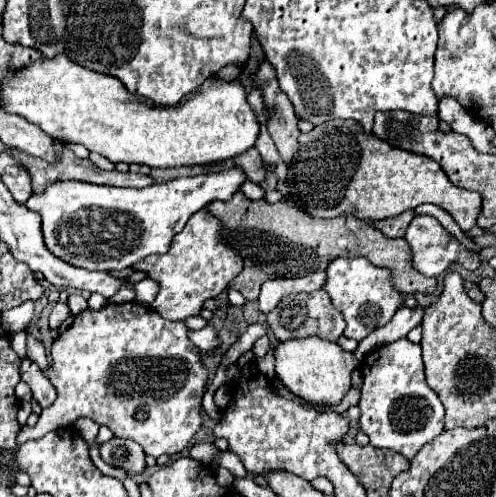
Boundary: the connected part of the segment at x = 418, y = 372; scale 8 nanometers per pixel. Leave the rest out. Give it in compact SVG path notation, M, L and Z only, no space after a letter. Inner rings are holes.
M402 338L370 358L360 366L364 386L360 392L360 430L370 438L370 446L396 450L412 460L418 450L432 442L444 428L444 406L438 394L424 380L424 362L420 344Z

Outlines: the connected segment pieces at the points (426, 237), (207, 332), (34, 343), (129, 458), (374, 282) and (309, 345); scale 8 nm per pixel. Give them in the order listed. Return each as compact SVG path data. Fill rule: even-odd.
M416 216L408 230L406 230L406 236L404 236L412 248L412 262L416 266L416 270L420 270L424 276L440 276L444 270L448 270L454 262L462 264L464 268L468 270L476 270L480 266L478 258L476 256L470 256L470 252L456 240L450 240L446 230L442 228L442 224L432 218L432 216Z
M204 326L202 330L188 330L188 338L196 344L198 350L202 350L202 354L212 352L220 344L216 338L216 330L210 326Z
M28 338L28 358L34 360L34 362L40 366L40 370L48 370L48 368L50 368L48 358L46 358L46 354L44 354L42 342L38 342L38 340L34 340L34 338Z
M112 438L104 444L100 444L100 454L102 460L114 468L122 468L128 474L142 474L146 466L146 454L140 444L134 440L122 440L122 438Z
M334 258L326 268L326 282L322 290L330 296L334 308L340 310L346 320L344 336L358 342L374 328L388 324L402 306L402 294L392 282L392 272L388 268L370 264L366 258Z
M304 338L304 340L288 340L282 342L276 350L276 376L282 380L286 388L290 388L296 396L304 398L312 404L338 404L344 394L350 390L350 374L356 370L356 360L352 352L344 352L336 342L320 340L320 338Z

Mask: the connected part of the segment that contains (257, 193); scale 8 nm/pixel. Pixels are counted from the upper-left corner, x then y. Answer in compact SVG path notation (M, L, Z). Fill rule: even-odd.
M244 182L242 184L242 188L240 188L248 198L252 198L252 200L262 200L264 198L264 194L266 194L266 190L262 188L262 186L258 186L258 184L254 184L254 182Z

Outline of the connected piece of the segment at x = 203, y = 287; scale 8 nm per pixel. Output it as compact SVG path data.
M200 210L186 222L184 230L172 238L166 254L148 256L144 262L138 262L134 270L144 270L160 282L160 294L156 296L156 304L152 304L154 310L166 320L184 320L200 314L204 300L216 298L226 290L228 282L242 270L242 258L220 240L220 222L206 210Z

